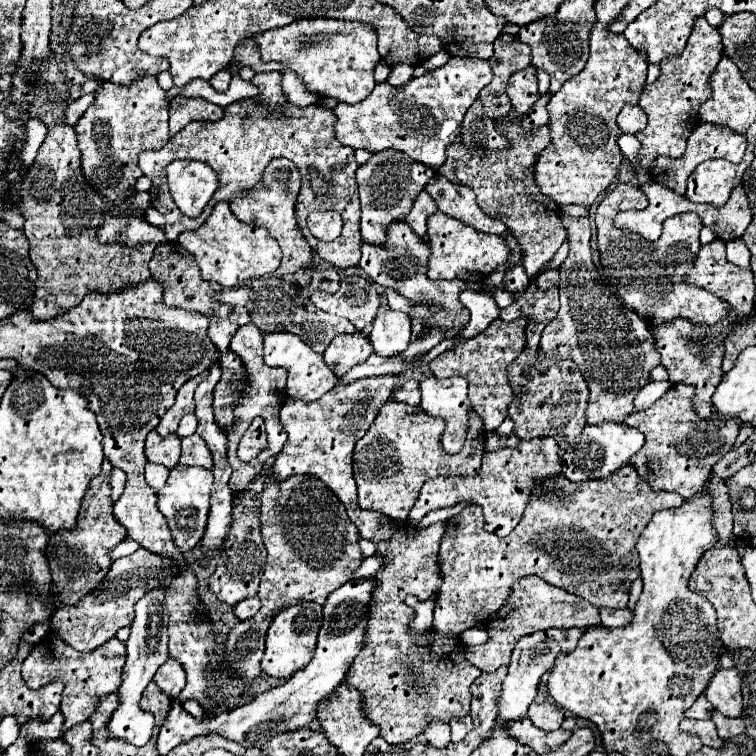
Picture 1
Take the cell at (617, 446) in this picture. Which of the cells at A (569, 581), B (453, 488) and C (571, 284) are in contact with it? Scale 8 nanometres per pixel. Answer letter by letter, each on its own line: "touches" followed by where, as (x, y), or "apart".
A: touches (593, 478)
B: touches (561, 464)
C: touches (605, 420)

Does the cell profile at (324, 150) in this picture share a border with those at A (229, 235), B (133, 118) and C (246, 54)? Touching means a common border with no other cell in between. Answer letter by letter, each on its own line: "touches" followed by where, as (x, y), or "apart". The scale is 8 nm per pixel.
A: touches (204, 222)
B: touches (148, 150)
C: touches (268, 71)

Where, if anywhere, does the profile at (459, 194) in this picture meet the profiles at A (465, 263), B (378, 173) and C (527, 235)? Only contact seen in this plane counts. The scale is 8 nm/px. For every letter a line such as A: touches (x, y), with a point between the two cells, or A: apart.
A: touches (467, 224)
B: touches (429, 180)
C: touches (475, 198)

